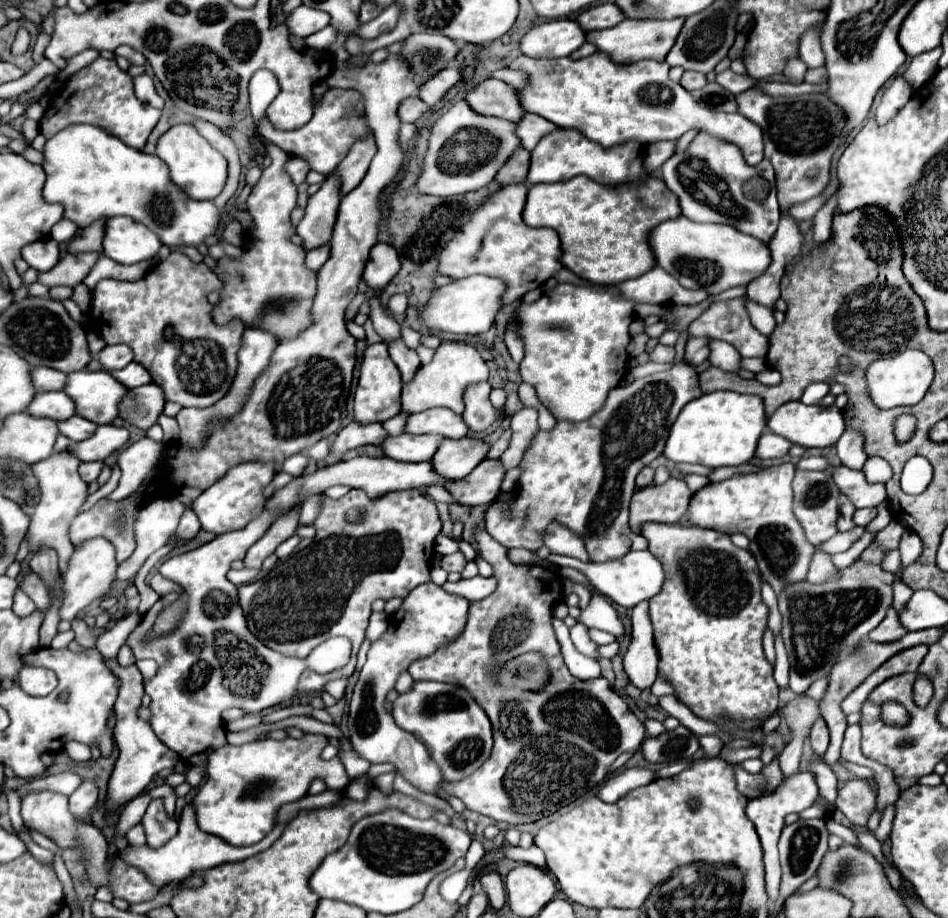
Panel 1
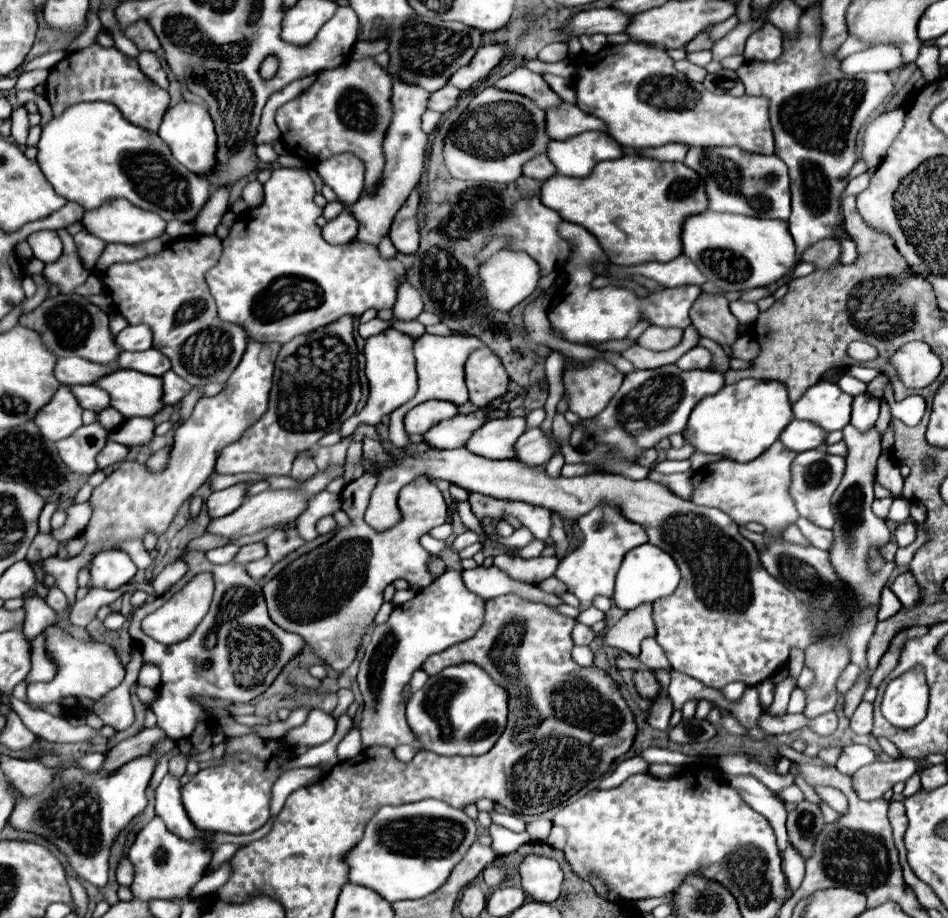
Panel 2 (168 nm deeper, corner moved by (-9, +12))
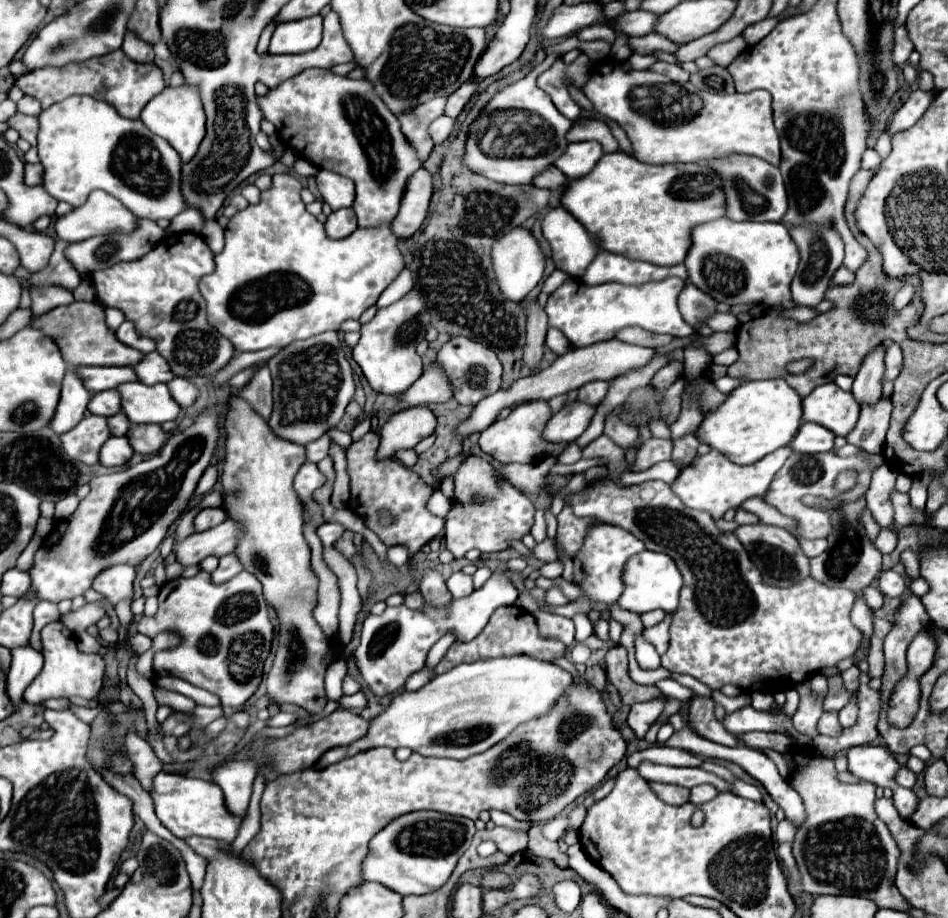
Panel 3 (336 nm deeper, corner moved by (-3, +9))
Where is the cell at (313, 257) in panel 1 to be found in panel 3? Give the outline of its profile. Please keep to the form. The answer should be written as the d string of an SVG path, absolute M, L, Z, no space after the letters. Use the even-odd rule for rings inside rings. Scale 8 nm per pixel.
M338 209L338 211L332 211L324 223L326 227L326 235L330 239L344 239L348 235L352 235L356 231L356 215L354 215L354 209Z

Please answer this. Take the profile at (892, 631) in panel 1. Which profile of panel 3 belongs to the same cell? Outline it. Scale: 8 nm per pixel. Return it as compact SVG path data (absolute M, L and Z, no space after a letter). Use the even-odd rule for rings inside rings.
M876 587L864 589L864 597L866 597L866 603L868 603L874 611L878 611L880 607L884 607L884 595L882 595Z

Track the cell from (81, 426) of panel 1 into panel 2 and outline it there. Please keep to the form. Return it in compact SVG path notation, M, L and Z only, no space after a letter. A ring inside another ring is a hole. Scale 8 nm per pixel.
M106 408L106 410L102 410L102 412L98 412L98 422L106 428L106 430L116 430L122 422L124 422L124 416L118 412L118 410L114 410L114 408Z

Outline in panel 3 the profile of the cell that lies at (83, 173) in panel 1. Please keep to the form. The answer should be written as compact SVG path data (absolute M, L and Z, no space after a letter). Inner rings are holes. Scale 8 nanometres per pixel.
M68 97L38 115L38 157L44 167L44 187L58 201L66 201L72 207L86 203L88 195L102 189L120 199L140 219L174 219L188 205L182 195L182 163L178 153L160 137L156 137L140 119L124 119L110 103L102 103L92 97Z

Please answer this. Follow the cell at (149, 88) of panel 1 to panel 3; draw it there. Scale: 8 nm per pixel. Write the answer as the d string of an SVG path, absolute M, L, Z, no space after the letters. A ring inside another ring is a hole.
M126 33L124 43L122 43L122 51L128 55L128 59L132 59L136 63L154 63L152 45L140 41L134 33Z

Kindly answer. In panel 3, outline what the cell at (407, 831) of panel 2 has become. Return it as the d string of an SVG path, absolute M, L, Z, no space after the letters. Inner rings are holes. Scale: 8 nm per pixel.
M412 811L400 815L370 839L370 849L362 863L362 879L382 883L402 897L432 893L448 881L460 855L470 847L474 831L474 821L466 817L438 811Z

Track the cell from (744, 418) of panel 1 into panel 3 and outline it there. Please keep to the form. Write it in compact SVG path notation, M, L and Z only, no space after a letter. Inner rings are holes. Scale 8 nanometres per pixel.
M784 379L746 381L726 395L724 403L708 411L696 429L696 437L728 457L736 465L752 465L764 455L790 443L800 427L802 399Z

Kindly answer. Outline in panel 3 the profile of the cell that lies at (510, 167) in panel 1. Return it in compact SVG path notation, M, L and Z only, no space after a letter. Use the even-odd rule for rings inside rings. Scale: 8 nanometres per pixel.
M550 165L540 175L536 175L536 179L532 183L536 187L544 187L544 189L558 189L558 187L562 187L566 183L566 177L564 177L562 171L558 171L554 165Z

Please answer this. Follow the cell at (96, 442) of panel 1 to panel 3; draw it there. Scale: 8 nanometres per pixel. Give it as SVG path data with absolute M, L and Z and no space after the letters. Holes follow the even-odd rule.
M130 425L126 433L132 449L136 453L154 453L164 445L164 439L168 439L168 433L162 431L160 425Z

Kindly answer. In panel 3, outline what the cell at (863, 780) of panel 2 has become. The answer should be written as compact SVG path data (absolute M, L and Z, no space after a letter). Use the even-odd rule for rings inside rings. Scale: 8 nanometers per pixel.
M900 767L898 771L896 771L896 783L898 785L902 785L902 787L908 787L908 789L912 789L914 787L914 783L916 783L916 775L912 773L912 771L908 771L906 767Z

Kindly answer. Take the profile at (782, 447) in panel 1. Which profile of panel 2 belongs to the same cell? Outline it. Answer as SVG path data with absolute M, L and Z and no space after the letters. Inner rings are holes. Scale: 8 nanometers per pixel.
M792 420L788 424L788 428L782 432L780 442L794 452L812 450L826 442L826 432L822 428L818 428L818 424L814 424L814 422Z

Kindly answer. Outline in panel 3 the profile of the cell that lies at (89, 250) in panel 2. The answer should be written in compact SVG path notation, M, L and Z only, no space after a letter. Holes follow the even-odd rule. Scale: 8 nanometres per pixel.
M56 241L56 249L50 257L50 263L46 269L34 273L26 283L28 285L64 285L68 289L76 289L82 281L80 273L74 269L74 265L66 259L64 251L70 243L66 241Z

